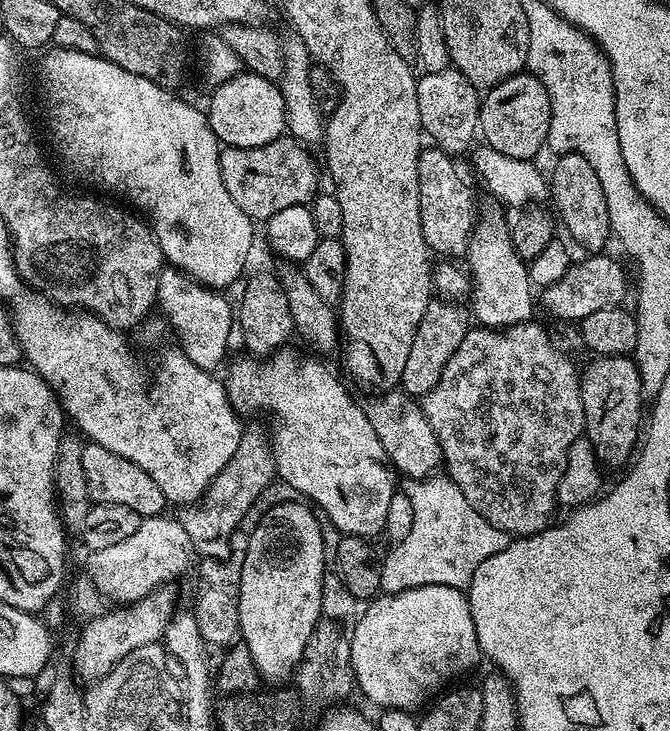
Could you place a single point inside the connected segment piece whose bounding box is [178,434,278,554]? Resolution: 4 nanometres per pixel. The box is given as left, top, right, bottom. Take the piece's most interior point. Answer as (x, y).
(254, 464)

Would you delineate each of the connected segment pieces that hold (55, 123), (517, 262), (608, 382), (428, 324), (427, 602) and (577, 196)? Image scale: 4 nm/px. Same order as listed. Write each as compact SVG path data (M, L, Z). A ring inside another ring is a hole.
M53 47L48 51L43 53L43 55L45 54L44 65L41 66L40 72L44 75L44 96L48 99L48 112L52 115L52 128L56 131L58 139L65 140L68 143L68 149L64 152L65 158L90 183L97 184L98 187L105 188L106 191L113 192L116 196L125 196L129 200L127 203L137 213L146 217L148 223L152 225L153 232L156 233L156 240L160 243L160 249L165 261L171 267L180 269L181 272L191 276L192 279L197 280L200 284L205 284L208 288L228 290L228 287L240 275L242 275L241 277L245 275L244 267L247 266L248 255L252 252L252 228L254 228L254 222L234 203L234 198L230 198L230 193L226 191L226 186L222 183L222 170L220 169L220 149L222 145L216 139L216 135L213 134L212 128L208 124L207 115L201 109L199 112L194 105L187 104L184 100L175 100L172 97L175 95L169 89L150 82L150 78L142 78L138 74L130 74L130 70L122 70L122 66L114 66L114 62L105 60L99 54L66 50L58 47Z
M491 203L479 209L472 237L468 239L466 261L474 281L470 312L477 325L503 330L515 328L517 324L527 324L533 319L534 285L528 277L528 264L514 250L510 220L504 217L505 209L499 203Z
M631 355L596 356L593 361L585 372L583 369L580 376L584 431L589 442L596 448L597 461L605 469L620 467L623 469L633 459L634 449L642 436L642 421L646 416L644 383L636 361Z
M436 298L429 304L426 314L422 316L400 383L403 391L409 396L423 398L431 393L434 386L441 380L446 362L450 362L454 350L462 346L462 338L466 338L466 334L470 331L470 312L465 305L463 308L460 304L463 303L453 302L448 298Z
M418 586L377 595L365 608L368 609L359 613L360 621L354 624L350 632L352 669L356 675L354 684L358 692L370 703L377 704L377 709L416 710L419 704L427 705L441 689L448 686L443 684L470 671L475 666L476 659L481 659L480 643L474 630L468 597L461 589L450 586Z
M566 152L555 157L556 165L550 172L550 198L556 202L555 211L559 223L581 244L588 254L601 251L604 239L612 236L610 210L606 210L606 194L602 194L602 182L594 172L594 166L577 152ZM560 211L560 216L559 212Z

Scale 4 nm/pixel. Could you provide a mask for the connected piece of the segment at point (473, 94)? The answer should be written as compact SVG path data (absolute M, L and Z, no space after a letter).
M446 67L437 72L424 72L417 79L418 114L420 127L435 144L449 154L464 152L473 147L472 139L477 139L480 126L481 93L458 69Z

